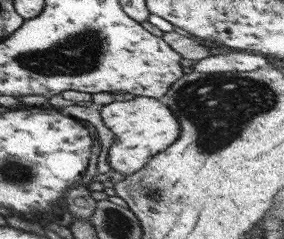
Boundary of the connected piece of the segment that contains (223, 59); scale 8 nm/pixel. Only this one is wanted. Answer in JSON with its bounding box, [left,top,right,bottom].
[191,50,267,73]

